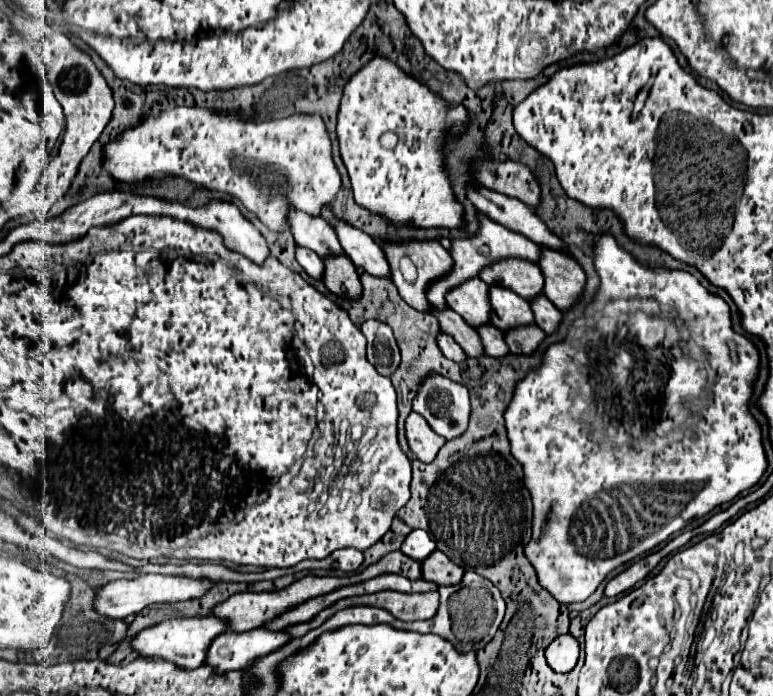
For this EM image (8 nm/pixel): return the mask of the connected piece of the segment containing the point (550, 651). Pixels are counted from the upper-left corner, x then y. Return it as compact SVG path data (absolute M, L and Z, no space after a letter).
M564 634L564 636L558 636L548 648L546 648L546 660L548 660L548 666L554 670L554 672L560 672L560 674L566 674L570 672L576 662L578 662L578 640L570 634Z

